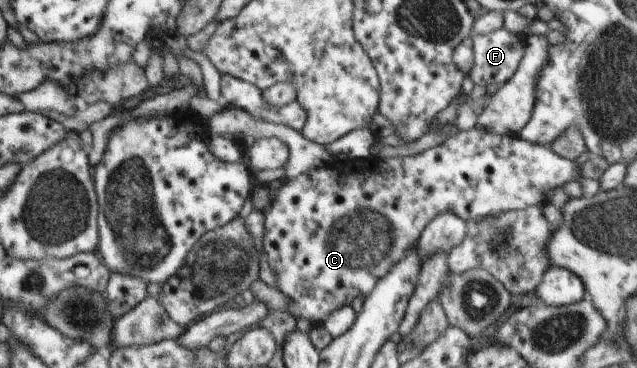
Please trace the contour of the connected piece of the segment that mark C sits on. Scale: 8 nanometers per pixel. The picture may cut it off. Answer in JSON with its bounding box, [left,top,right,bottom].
[263,127,582,326]

